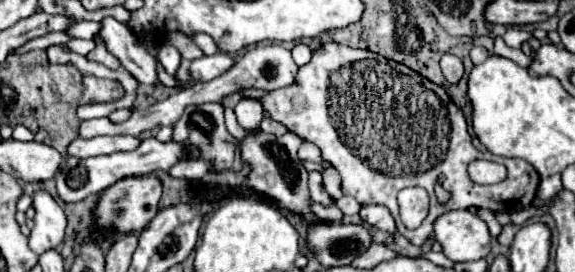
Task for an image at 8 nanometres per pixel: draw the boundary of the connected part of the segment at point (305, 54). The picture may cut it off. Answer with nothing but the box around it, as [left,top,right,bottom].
[293,43,311,67]

